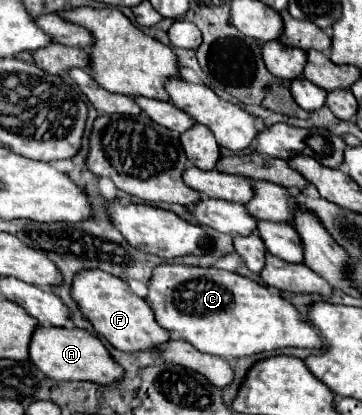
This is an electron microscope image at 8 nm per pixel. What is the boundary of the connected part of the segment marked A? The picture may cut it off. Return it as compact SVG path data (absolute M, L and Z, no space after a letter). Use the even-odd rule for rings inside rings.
M38 326L36 334L30 342L30 360L52 380L68 382L68 380L86 380L100 386L110 386L124 378L122 366L118 366L110 352L104 348L98 336L80 330L80 328L46 328Z

